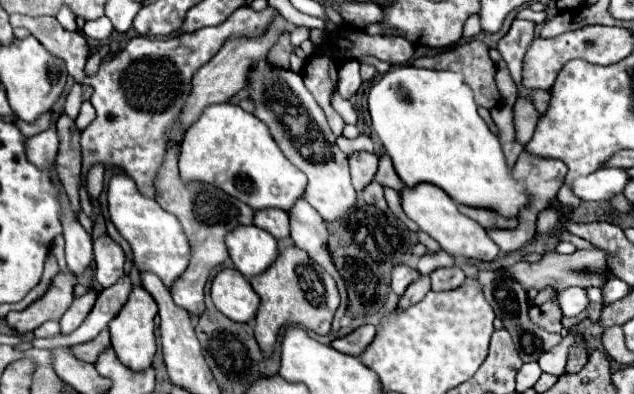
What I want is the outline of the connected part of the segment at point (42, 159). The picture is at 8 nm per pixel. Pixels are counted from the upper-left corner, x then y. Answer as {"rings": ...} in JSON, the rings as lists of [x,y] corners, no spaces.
{"rings":[[[51,112],[51,126],[49,130],[37,134],[35,138],[27,138],[27,158],[45,170],[55,170],[55,156],[59,148],[55,122],[59,120],[57,112]]]}

